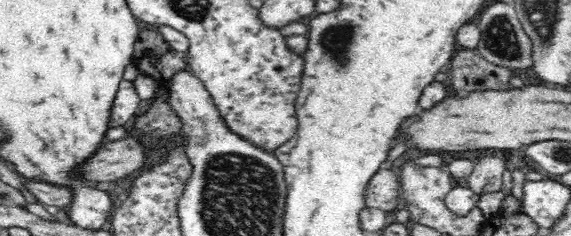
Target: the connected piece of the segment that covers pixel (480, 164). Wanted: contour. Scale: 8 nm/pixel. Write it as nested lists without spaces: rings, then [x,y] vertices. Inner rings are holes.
[[[481,154],[473,173],[467,177],[468,179],[463,179],[461,185],[480,196],[502,191],[503,171],[505,162],[501,156]]]

